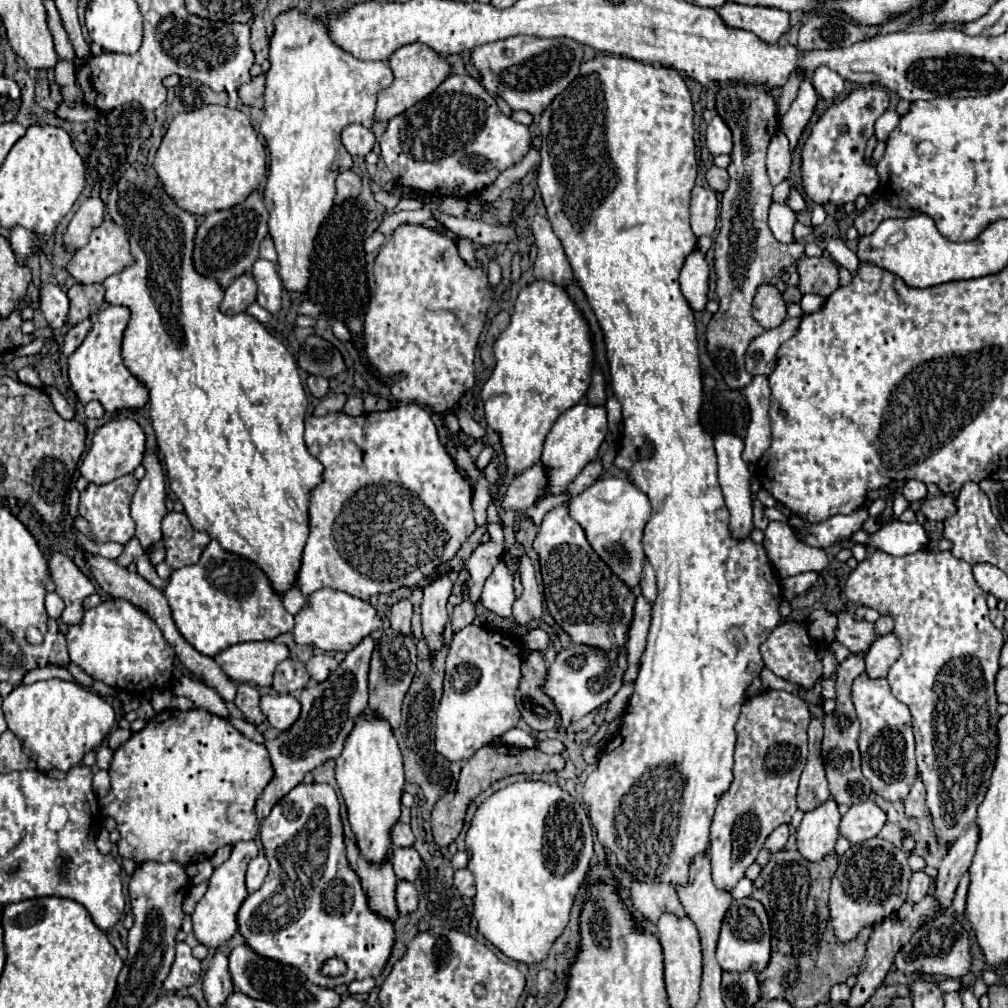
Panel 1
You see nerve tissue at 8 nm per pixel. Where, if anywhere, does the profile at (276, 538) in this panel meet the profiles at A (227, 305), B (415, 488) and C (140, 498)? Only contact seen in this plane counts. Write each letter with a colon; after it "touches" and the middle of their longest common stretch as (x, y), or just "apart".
A: touches (227, 313)
B: touches (309, 495)
C: touches (164, 478)

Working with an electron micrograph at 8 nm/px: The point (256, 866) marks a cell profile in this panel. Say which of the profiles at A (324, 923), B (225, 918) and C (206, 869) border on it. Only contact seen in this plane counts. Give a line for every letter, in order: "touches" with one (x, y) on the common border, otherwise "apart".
A: touches (267, 872)
B: touches (246, 871)
C: apart

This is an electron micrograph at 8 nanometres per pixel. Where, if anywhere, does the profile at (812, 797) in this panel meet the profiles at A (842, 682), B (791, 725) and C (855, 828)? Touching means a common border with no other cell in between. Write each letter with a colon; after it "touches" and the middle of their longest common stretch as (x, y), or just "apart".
A: touches (822, 760)
B: touches (805, 763)
C: apart

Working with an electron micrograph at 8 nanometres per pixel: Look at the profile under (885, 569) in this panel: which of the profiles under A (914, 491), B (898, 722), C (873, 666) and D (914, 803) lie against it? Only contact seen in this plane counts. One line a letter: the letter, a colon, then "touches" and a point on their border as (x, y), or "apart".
A: apart
B: touches (911, 721)
C: touches (900, 652)
D: touches (925, 794)

